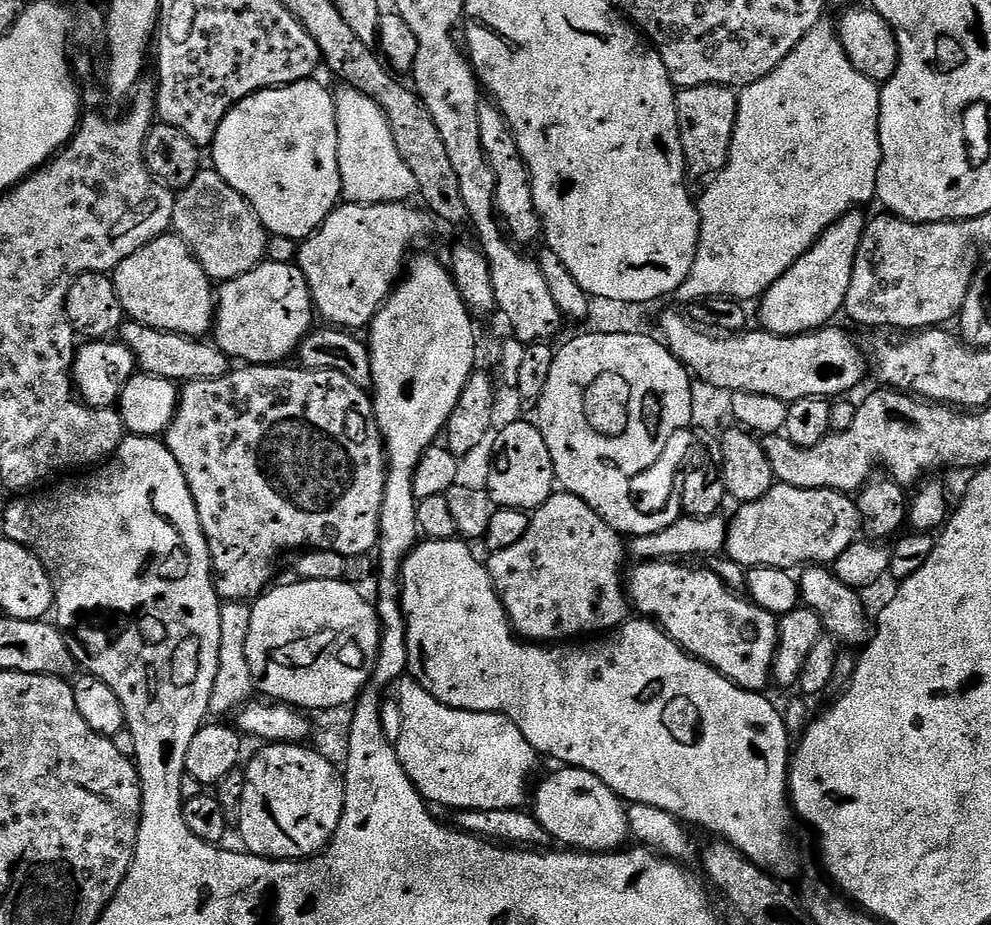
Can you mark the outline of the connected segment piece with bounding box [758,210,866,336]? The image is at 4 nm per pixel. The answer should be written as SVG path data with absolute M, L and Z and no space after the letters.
M853 210L820 236L816 245L798 260L770 288L759 301L763 331L779 336L800 336L804 332L818 332L831 325L836 315L844 312L846 294L850 290L850 278L854 274L856 256L864 241L865 213Z

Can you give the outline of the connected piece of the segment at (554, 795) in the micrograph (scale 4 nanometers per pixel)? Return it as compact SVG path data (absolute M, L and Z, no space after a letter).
M567 766L561 767L559 770L561 772L546 777L540 785L537 783L534 788L534 804L536 800L534 815L541 826L548 831L549 837L553 841L561 840L564 843L561 845L581 852L614 852L623 849L630 840L625 801L609 790L592 772Z

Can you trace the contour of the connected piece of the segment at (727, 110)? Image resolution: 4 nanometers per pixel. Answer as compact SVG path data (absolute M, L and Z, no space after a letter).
M707 84L677 91L676 109L680 119L684 159L688 161L688 167L693 173L715 174L728 165L728 156L732 152L732 139L736 129L737 105L737 93L723 84Z

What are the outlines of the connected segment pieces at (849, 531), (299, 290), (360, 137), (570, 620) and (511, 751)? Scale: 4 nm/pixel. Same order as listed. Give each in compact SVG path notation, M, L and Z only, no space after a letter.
M777 482L762 498L749 504L740 504L737 509L736 517L731 517L728 526L726 556L729 556L734 563L753 570L762 568L796 570L808 565L835 565L842 553L851 544L856 543L862 532L860 508L855 499L847 492L835 492L829 488L799 488Z
M265 259L254 270L219 285L214 321L214 343L233 361L248 366L279 365L295 353L313 331L312 291L299 263L283 264Z
M347 86L339 87L335 91L335 120L338 126L338 156L341 183L341 197L348 204L374 205L388 203L403 203L417 195L419 188L416 177L410 166L406 165L401 151L394 141L394 134L390 131L389 123L386 122L385 112L373 99L357 88Z
M563 490L553 492L541 508L531 513L522 539L506 550L492 552L486 560L492 585L504 603L517 637L524 642L556 646L564 642L560 640L572 640L575 636L592 638L624 624L630 618L626 568L624 572L630 548L624 543L625 537L613 530L586 502L582 502L582 498Z
M411 678L401 679L399 688L400 733L394 738L394 747L402 770L406 770L410 782L429 805L441 804L451 810L506 810L523 809L527 800L529 803L532 771L536 768L538 753L510 717L499 712L458 712L438 702L438 698L431 696L417 680Z

